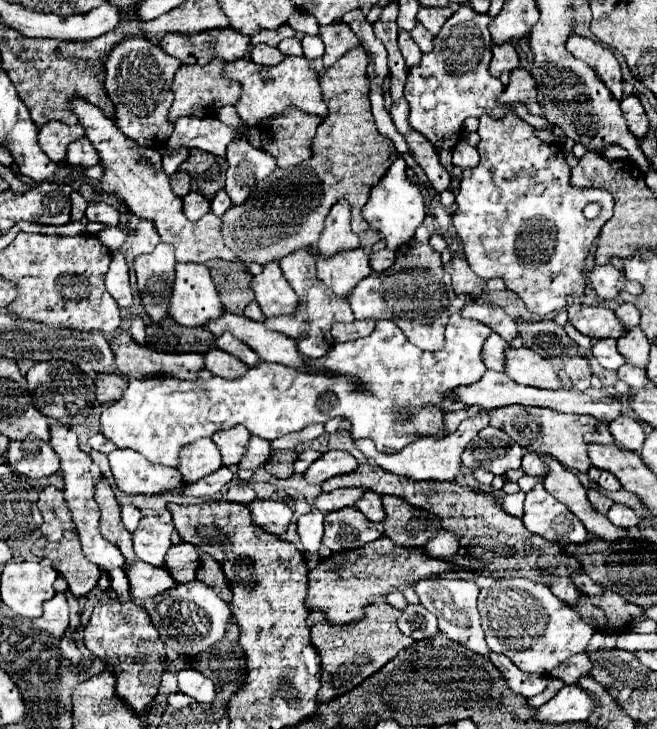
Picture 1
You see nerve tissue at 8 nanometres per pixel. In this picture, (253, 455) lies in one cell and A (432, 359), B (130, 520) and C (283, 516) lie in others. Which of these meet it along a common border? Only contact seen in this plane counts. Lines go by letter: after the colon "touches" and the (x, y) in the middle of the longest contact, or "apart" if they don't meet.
A: touches (260, 437)
B: apart
C: apart

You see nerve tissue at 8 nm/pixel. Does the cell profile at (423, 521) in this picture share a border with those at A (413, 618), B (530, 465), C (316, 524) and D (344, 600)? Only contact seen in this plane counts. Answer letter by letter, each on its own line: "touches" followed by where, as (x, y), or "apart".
A: apart
B: apart
C: apart
D: touches (400, 545)

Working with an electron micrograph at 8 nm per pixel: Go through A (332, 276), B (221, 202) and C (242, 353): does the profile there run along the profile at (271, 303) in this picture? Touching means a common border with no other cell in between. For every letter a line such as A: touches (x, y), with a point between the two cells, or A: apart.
A: apart
B: apart
C: apart

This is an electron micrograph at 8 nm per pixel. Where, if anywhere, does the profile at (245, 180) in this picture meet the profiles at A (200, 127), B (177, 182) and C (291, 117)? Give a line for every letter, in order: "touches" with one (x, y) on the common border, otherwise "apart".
A: touches (232, 140)
B: apart
C: touches (270, 155)

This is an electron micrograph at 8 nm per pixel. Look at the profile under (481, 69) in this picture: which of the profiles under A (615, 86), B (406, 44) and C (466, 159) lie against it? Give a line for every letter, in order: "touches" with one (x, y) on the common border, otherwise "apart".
A: apart
B: touches (418, 64)
C: touches (452, 152)

